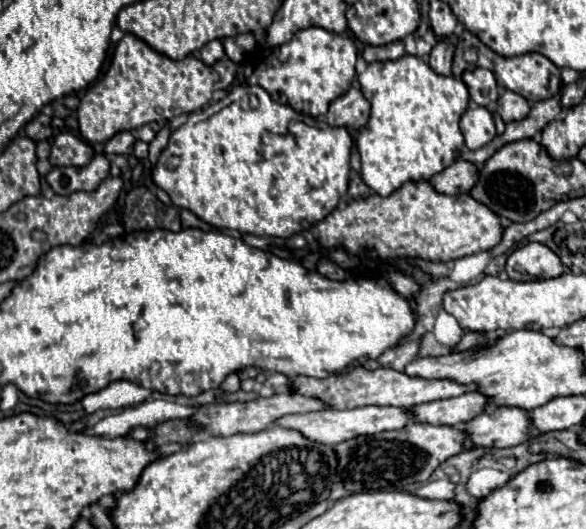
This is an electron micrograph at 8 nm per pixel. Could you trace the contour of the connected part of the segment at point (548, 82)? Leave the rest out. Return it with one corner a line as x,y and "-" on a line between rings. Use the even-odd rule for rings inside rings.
468,30
462,32
460,40
458,40
458,50
462,48
470,48
470,46
476,46
478,50
478,60
476,64
482,66
482,68
488,68
496,82
502,86
502,88
508,88
520,96
524,96
528,102
538,102
538,100
548,100
552,96
558,94
560,90
560,68
554,66
546,56
538,54
538,52
528,52
528,54
520,54
520,56
512,56
512,58
504,58
504,56
498,56
496,52
492,52
488,46
484,46
482,42
478,42
476,36
472,36

